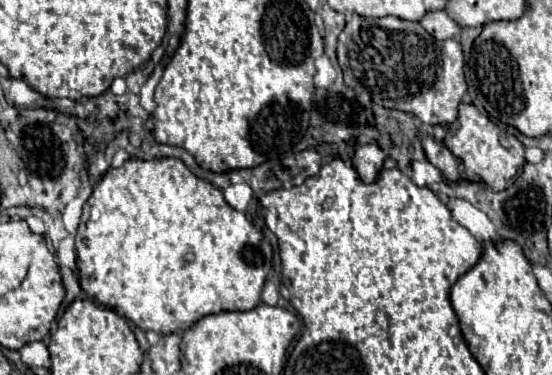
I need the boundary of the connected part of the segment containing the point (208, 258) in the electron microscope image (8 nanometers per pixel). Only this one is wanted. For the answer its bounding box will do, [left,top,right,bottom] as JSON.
[75,158,271,332]

